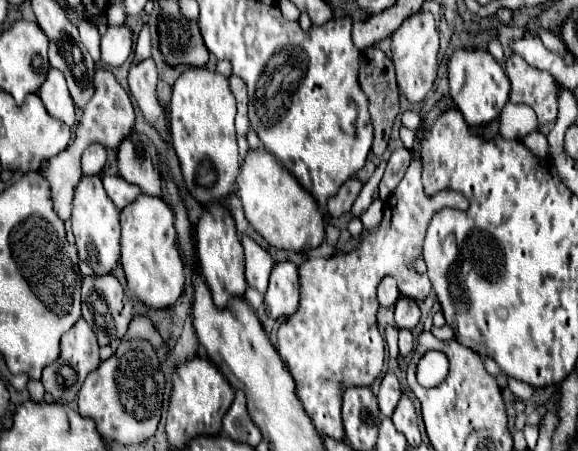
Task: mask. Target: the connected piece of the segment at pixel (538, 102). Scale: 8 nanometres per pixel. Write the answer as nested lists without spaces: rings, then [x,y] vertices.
[[[509,56],[505,62],[505,72],[511,80],[511,96],[509,100],[513,104],[527,104],[537,110],[539,122],[549,122],[555,114],[555,92],[557,82],[549,72],[541,72],[533,66],[529,66],[519,56]]]

